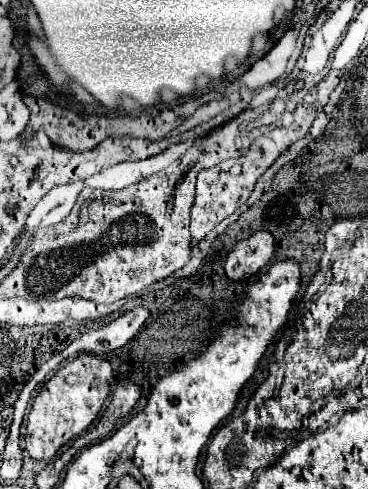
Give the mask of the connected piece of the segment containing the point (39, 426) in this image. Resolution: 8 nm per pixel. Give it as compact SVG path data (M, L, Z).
M80 354L40 386L28 414L26 426L26 450L34 460L52 458L68 440L80 436L98 416L104 400L110 394L112 368L104 358L94 354Z

